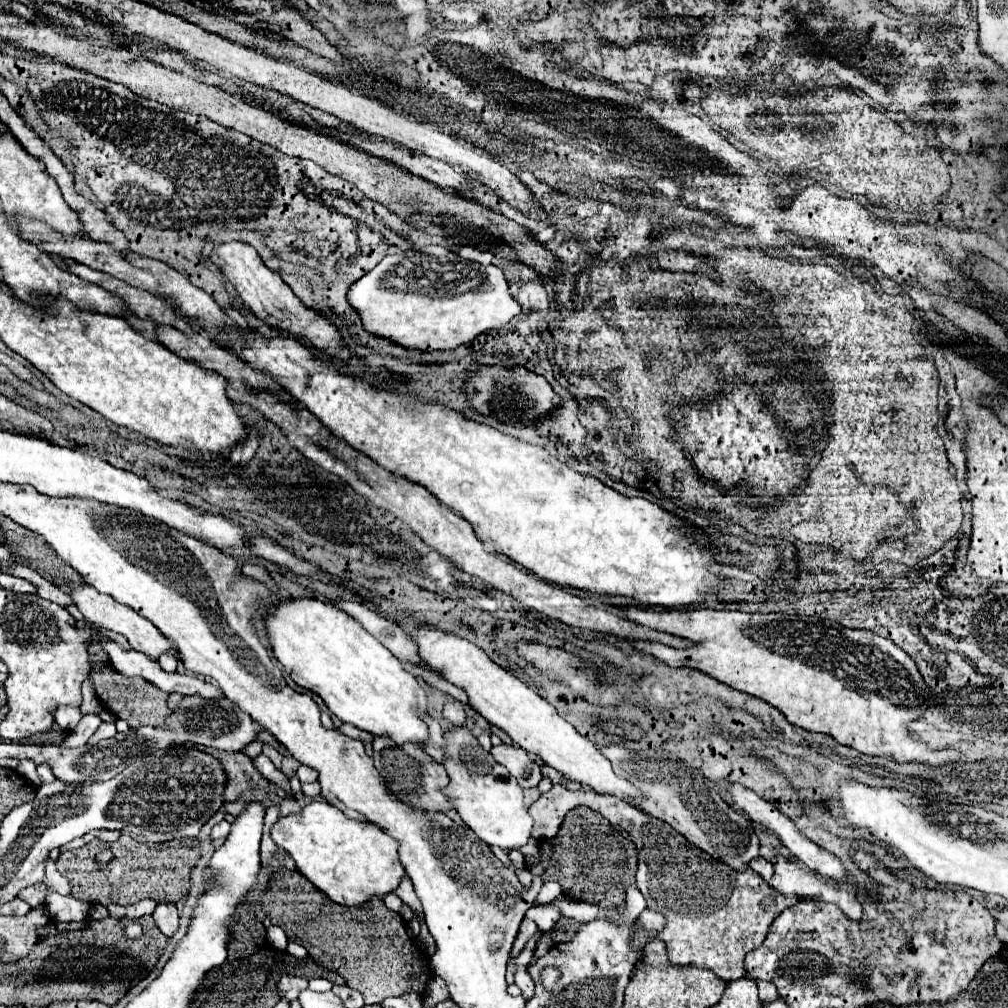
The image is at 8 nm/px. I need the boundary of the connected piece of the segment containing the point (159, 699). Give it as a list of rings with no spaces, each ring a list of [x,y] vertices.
[[[99,661],[93,665],[91,681],[91,687],[101,703],[119,719],[125,719],[133,729],[139,729],[143,725],[163,725],[163,721],[167,721],[167,715],[171,715],[171,709],[167,707],[167,693],[163,693],[143,677],[123,677],[109,661]]]

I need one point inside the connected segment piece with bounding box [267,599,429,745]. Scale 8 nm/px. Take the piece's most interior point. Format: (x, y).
(324, 650)

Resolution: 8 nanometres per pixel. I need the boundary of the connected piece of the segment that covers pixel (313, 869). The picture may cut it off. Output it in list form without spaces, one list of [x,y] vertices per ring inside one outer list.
[[[313,801],[297,813],[279,817],[271,827],[271,839],[293,857],[303,877],[339,905],[363,905],[373,895],[381,897],[391,893],[403,879],[397,841],[373,823],[347,819],[327,801]]]

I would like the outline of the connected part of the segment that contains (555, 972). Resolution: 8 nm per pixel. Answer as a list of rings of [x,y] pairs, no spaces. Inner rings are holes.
[[[545,967],[543,971],[541,971],[541,979],[543,979],[543,989],[549,989],[549,987],[553,987],[557,981],[559,981],[559,969],[555,969],[555,967]]]

